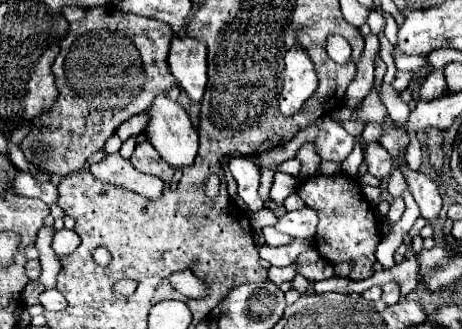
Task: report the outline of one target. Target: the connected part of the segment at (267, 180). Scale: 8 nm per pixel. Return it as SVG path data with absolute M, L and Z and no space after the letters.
M263 168L261 170L261 198L265 200L265 202L269 202L269 188L271 188L271 184L273 184L273 170L271 168Z

